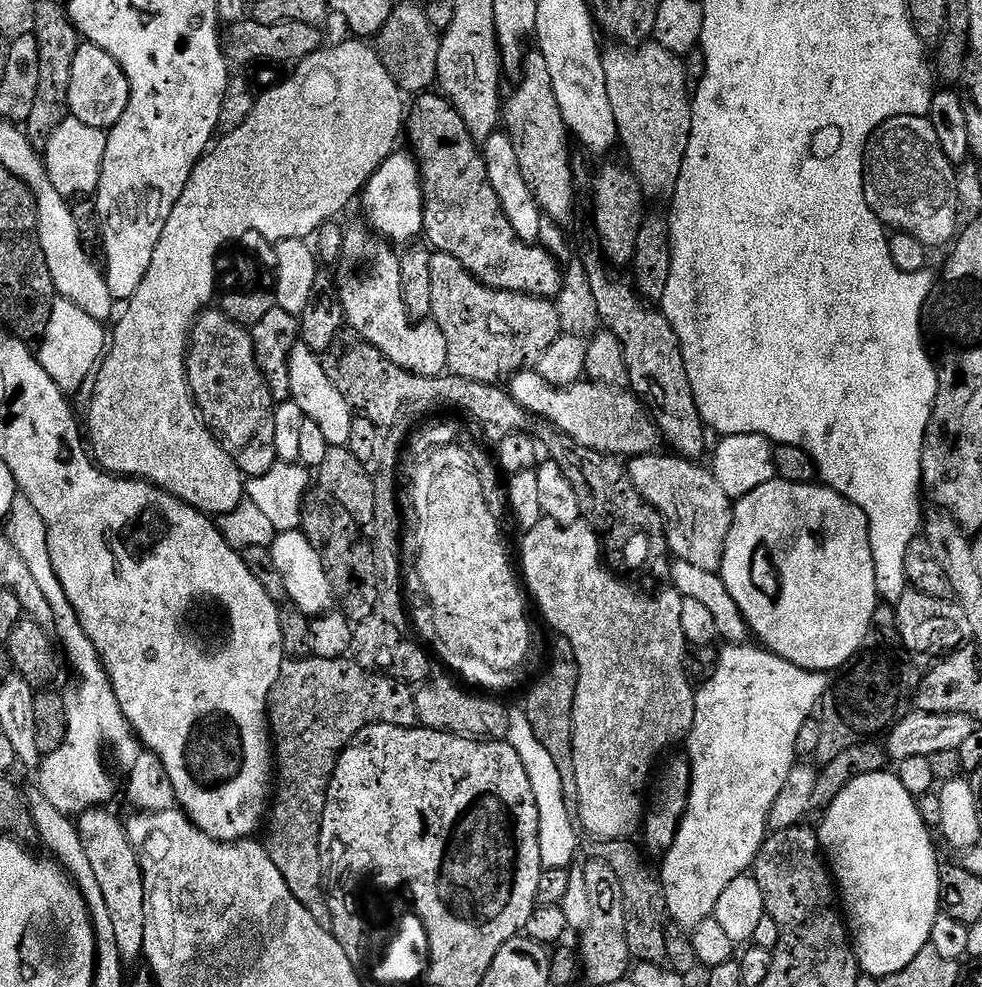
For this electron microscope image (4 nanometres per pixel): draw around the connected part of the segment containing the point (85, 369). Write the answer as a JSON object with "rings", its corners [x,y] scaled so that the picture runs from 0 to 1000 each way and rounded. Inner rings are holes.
{"rings":[[[61,302],[53,311],[51,330],[47,330],[45,343],[39,349],[39,364],[41,370],[47,375],[47,379],[51,379],[53,386],[65,398],[80,398],[82,391],[103,368],[108,357],[106,332],[107,329],[103,325],[92,322],[92,318],[88,318],[88,314],[84,314],[75,306]]]}

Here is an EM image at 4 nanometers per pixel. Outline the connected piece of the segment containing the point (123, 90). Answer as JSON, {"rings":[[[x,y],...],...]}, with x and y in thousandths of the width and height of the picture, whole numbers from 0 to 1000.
{"rings":[[[82,44],[75,55],[75,67],[71,71],[71,87],[69,88],[69,104],[67,106],[72,121],[88,124],[88,128],[96,128],[113,132],[128,116],[128,107],[132,103],[132,83],[112,55],[98,45]]]}

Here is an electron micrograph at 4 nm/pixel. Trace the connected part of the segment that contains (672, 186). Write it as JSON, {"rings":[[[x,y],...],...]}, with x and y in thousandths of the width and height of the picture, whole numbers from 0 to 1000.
{"rings":[[[657,43],[651,47],[631,47],[628,53],[614,54],[617,71],[617,99],[621,101],[621,111],[625,113],[627,137],[642,162],[641,171],[651,184],[659,202],[681,200],[688,191],[695,160],[701,149],[703,129],[703,85],[697,74],[698,62],[685,53],[680,53],[667,43]]]}

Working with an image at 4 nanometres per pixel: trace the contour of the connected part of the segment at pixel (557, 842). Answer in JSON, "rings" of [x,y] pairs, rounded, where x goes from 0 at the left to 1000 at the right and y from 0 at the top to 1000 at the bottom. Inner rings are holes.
{"rings":[[[538,740],[523,742],[523,748],[515,748],[516,753],[523,756],[536,777],[540,794],[543,797],[544,809],[548,814],[549,827],[549,861],[551,862],[552,875],[554,879],[570,880],[578,879],[589,865],[591,852],[585,846],[580,829],[577,828],[576,813],[572,801],[572,788],[569,787],[567,773],[557,763],[556,758],[548,752],[548,748],[536,746]],[[582,872],[582,873],[581,873]]]}

